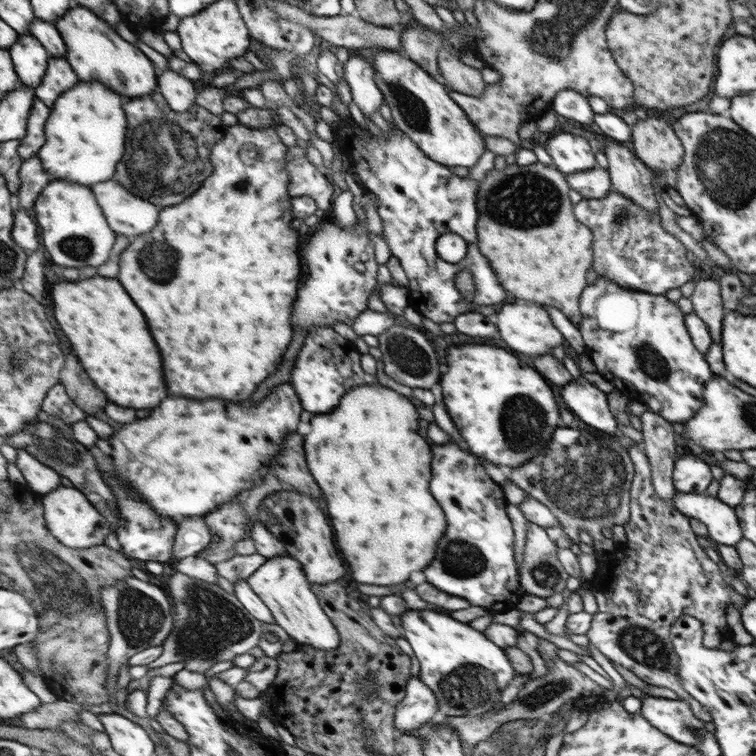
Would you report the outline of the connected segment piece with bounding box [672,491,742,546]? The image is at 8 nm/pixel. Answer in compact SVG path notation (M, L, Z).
M674 491L672 506L681 514L687 515L689 518L696 518L697 521L703 523L708 531L708 540L714 544L735 546L742 538L735 513L712 493L707 492L700 495Z

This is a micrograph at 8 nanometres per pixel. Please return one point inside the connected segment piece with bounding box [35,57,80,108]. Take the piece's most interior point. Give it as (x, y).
(60, 77)

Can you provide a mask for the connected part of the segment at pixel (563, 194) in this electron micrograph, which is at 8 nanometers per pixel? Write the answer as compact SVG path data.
M540 162L529 166L513 163L502 170L493 167L485 173L483 182L478 184L479 198L475 198L475 202L479 202L479 254L491 262L491 270L495 270L499 286L503 286L503 290L515 298L561 310L571 324L577 325L581 320L581 309L577 302L581 290L585 288L585 272L591 266L591 232L571 214L566 175L552 165Z

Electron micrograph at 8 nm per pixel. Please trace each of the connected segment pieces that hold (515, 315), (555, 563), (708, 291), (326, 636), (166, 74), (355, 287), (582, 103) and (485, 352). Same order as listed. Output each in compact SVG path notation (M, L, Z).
M503 304L495 322L499 322L499 338L521 354L541 356L563 342L563 336L539 306Z
M531 522L526 523L527 533L525 536L525 545L522 553L522 562L519 568L520 586L524 588L527 595L533 595L542 599L552 596L554 592L561 593L565 588L565 580L568 574L565 574L563 566L557 559L557 548L555 544L545 536L545 530Z
M697 279L689 297L693 311L706 323L713 342L722 340L723 316L721 287L711 279Z
M285 556L267 558L246 578L252 592L272 614L275 624L279 625L290 638L298 644L309 644L317 650L333 650L341 644L341 637L335 630L330 617L322 610L317 596L305 582L302 564L298 559Z
M167 69L158 76L158 88L163 96L167 98L169 106L179 113L193 111L193 103L197 100L197 88L193 86L193 81L183 74L171 69Z
M355 219L355 225L343 227L337 225L335 220L326 220L321 227L307 238L303 244L303 266L305 266L305 280L303 286L299 286L299 298L295 298L295 310L291 310L291 326L295 330L308 332L311 328L321 326L333 326L335 322L343 322L347 326L353 324L356 316L367 309L367 296L371 294L375 286L375 274L377 264L373 260L373 246L365 234L365 226Z
M565 89L559 93L555 93L551 109L555 111L558 117L569 118L575 120L579 124L591 124L593 112L587 103L587 97L579 94L573 89Z
M483 344L451 346L447 350L447 372L438 384L443 406L471 454L504 470L537 457L557 428L557 406L547 382L503 348Z

